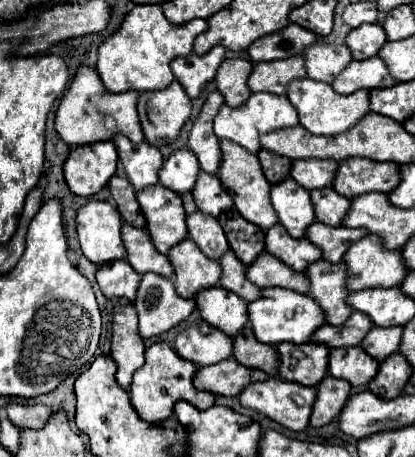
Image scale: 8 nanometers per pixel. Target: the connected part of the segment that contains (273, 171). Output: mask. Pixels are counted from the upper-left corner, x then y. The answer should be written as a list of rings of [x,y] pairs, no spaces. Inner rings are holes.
[[[264,148],[258,150],[256,156],[258,156],[262,170],[264,170],[264,176],[270,184],[278,184],[290,176],[290,164],[292,164],[290,158],[276,156],[274,152],[266,152]]]

